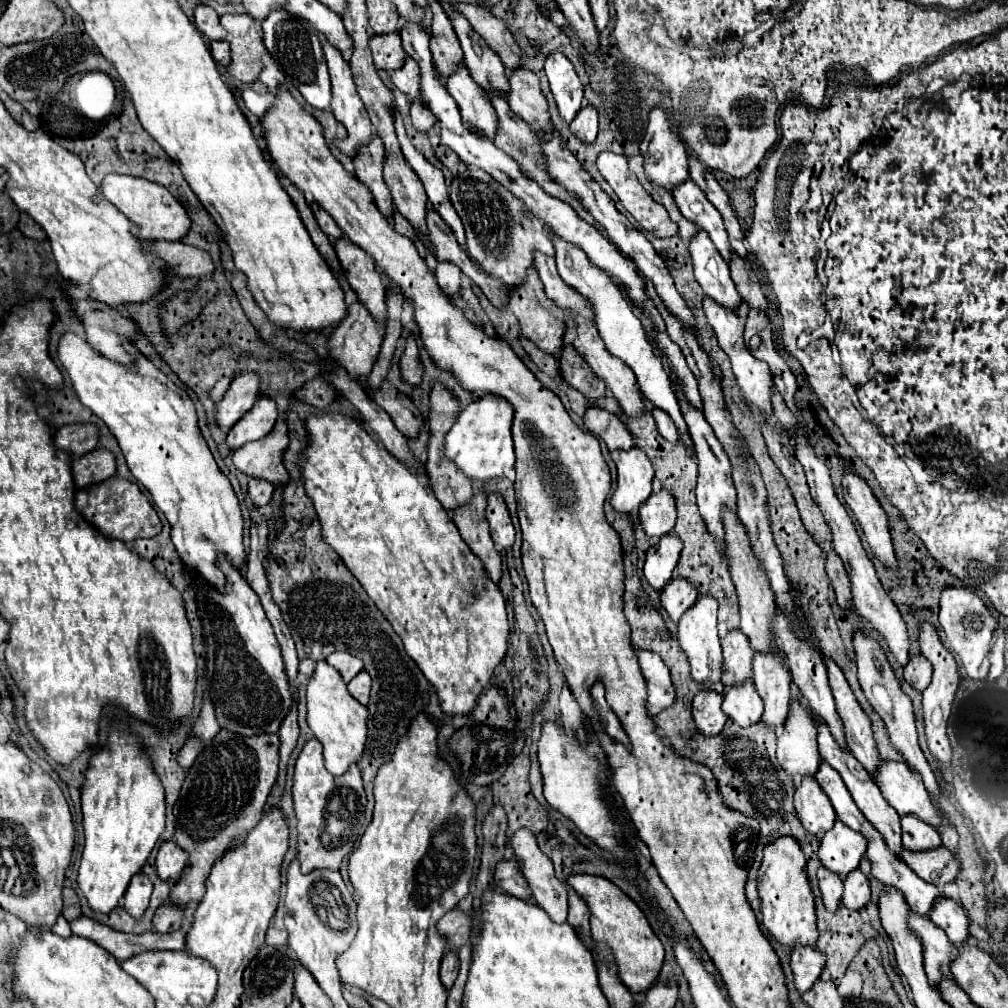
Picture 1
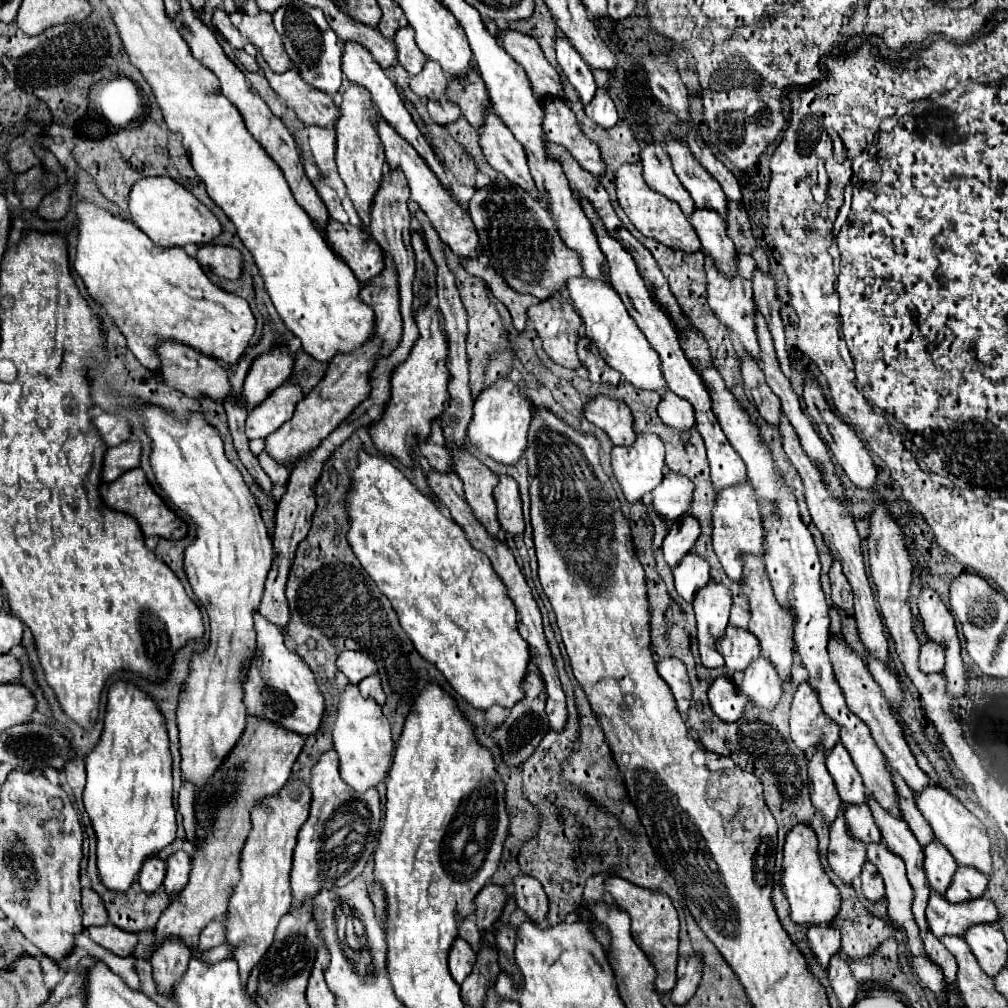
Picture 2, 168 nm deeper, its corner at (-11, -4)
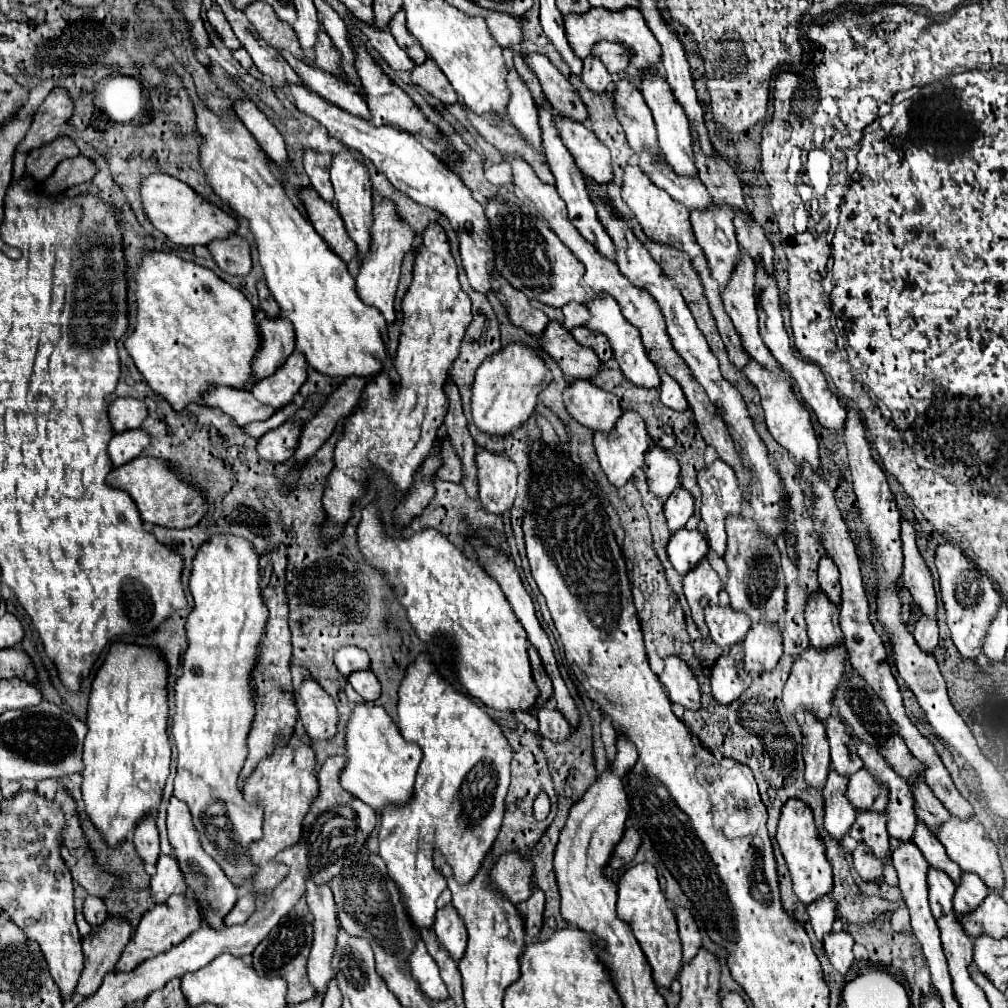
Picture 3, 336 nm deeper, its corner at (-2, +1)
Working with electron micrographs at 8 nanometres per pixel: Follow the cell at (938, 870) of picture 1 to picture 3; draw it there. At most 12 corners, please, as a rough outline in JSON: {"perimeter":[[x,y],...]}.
{"perimeter":[[962,873],[954,893],[954,911],[966,913],[988,895],[986,883]]}

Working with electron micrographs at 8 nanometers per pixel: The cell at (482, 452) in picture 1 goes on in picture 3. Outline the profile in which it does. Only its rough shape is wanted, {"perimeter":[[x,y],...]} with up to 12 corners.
{"perimeter":[[512,343],[476,371],[474,425],[510,435],[550,383],[532,347]]}

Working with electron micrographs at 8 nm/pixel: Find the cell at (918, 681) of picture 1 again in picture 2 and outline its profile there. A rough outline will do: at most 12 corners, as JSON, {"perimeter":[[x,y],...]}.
{"perimeter":[[933,640],[921,646],[923,672],[941,672],[945,664],[943,646]]}

